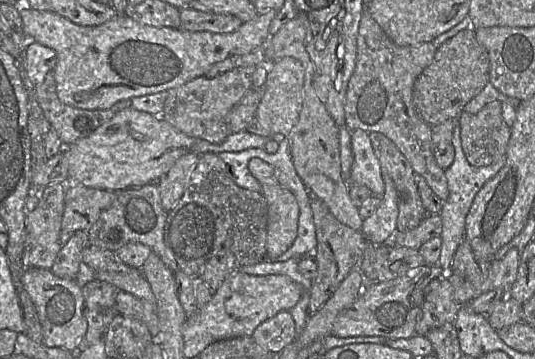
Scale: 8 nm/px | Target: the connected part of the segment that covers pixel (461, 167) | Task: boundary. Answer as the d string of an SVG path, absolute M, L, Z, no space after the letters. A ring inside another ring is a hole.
M458 123L453 129L452 145L454 147L454 160L452 164L445 170L449 196L447 200L442 201L442 210L440 212L442 219L442 232L440 235L440 238L442 239L442 245L438 265L442 270L445 270L445 272L449 272L454 254L459 244L465 240L465 221L475 196L479 190L501 170L505 164L504 156L489 166L471 166L467 161L462 149L460 127Z

